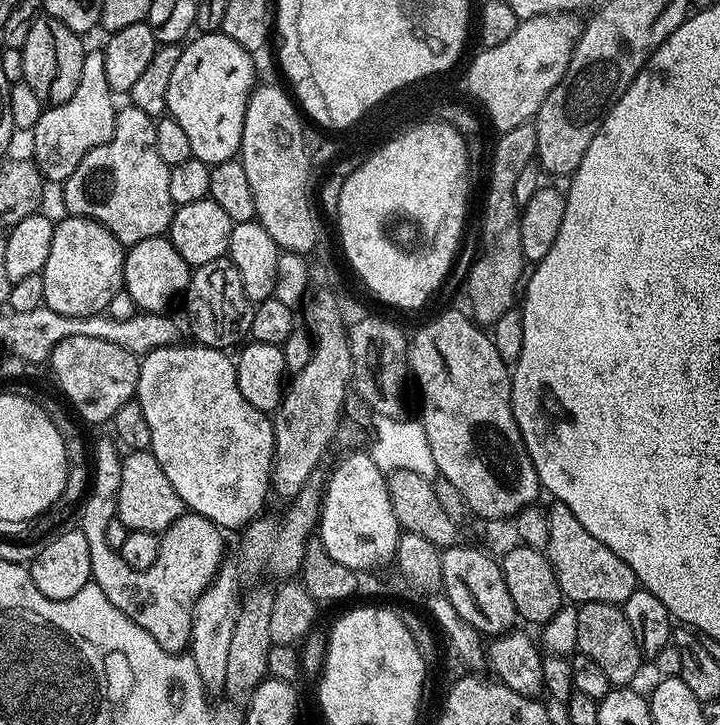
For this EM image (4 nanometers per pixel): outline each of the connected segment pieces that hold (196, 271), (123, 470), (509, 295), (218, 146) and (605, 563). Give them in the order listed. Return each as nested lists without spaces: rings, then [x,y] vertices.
[[[227,255],[192,268],[192,277],[189,278],[186,289],[187,296],[188,324],[199,343],[207,348],[232,350],[232,347],[235,349],[249,339],[254,305],[246,298],[246,290],[242,290],[242,278],[238,278],[238,270]]]
[[[151,451],[128,452],[120,462],[120,485],[114,497],[115,515],[133,532],[146,530],[162,534],[186,509],[178,490],[170,486],[170,478],[162,470]]]
[[[529,122],[518,125],[508,132],[500,132],[498,138],[500,141],[492,152],[492,173],[488,176],[488,193],[484,196],[484,217],[480,220],[480,257],[469,266],[468,281],[464,284],[468,304],[472,307],[470,315],[481,326],[489,326],[488,324],[502,319],[507,314],[512,299],[515,296],[517,299],[518,289],[525,275],[526,261],[522,254],[520,238],[521,209],[515,202],[514,182],[518,174],[533,163],[536,155],[535,123]]]
[[[205,32],[197,37],[197,40],[189,39],[183,45],[178,66],[174,66],[174,74],[170,74],[170,86],[166,86],[166,112],[180,123],[183,132],[190,137],[193,157],[211,166],[231,160],[239,153],[245,106],[254,87],[252,79],[256,76],[256,68],[252,65],[253,53],[238,46],[238,42],[225,32]]]
[[[559,502],[547,505],[548,517],[550,518],[550,542],[546,549],[548,560],[552,564],[554,574],[558,578],[560,593],[569,601],[577,605],[586,602],[606,602],[623,606],[630,598],[630,594],[638,591],[638,581],[634,570],[614,554],[578,518],[574,518],[574,510],[570,506]]]

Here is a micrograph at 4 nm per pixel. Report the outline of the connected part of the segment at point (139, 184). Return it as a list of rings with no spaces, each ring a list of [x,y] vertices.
[[[131,106],[121,107],[116,113],[110,142],[94,146],[94,150],[74,166],[74,174],[63,181],[63,211],[69,216],[85,216],[98,222],[110,230],[122,246],[165,235],[172,227],[174,205],[170,198],[170,166],[158,155],[155,129],[153,117]]]

